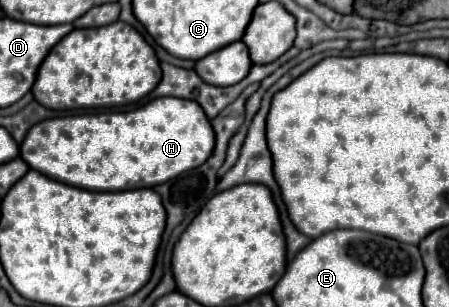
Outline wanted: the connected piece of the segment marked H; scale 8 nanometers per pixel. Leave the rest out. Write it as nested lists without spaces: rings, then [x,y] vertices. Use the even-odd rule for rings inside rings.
[[[156,98],[146,106],[106,106],[106,108],[80,108],[76,114],[58,116],[34,124],[20,142],[20,158],[32,168],[64,184],[80,186],[86,190],[134,190],[154,188],[178,174],[204,164],[214,150],[214,130],[202,108],[190,100]]]

